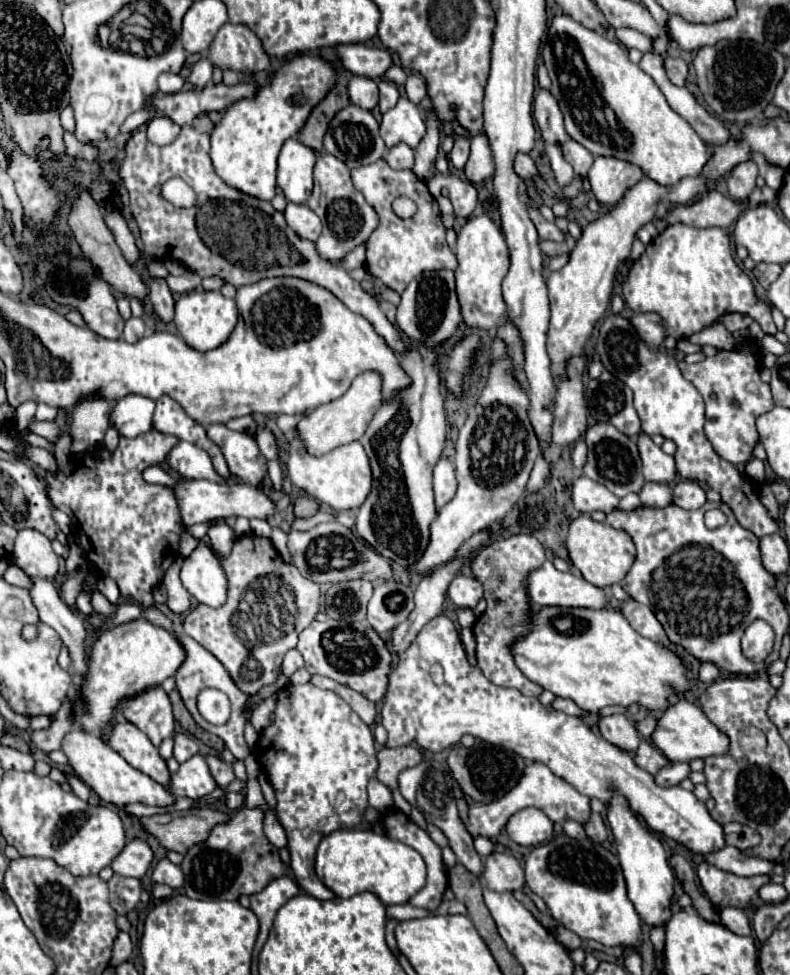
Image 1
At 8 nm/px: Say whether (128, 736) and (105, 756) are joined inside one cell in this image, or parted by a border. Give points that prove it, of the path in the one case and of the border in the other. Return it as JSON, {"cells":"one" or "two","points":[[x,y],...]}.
{"cells":"two","points":[[106,739],[108,744],[131,767],[148,775],[151,779],[154,779],[157,783],[170,790]]}

